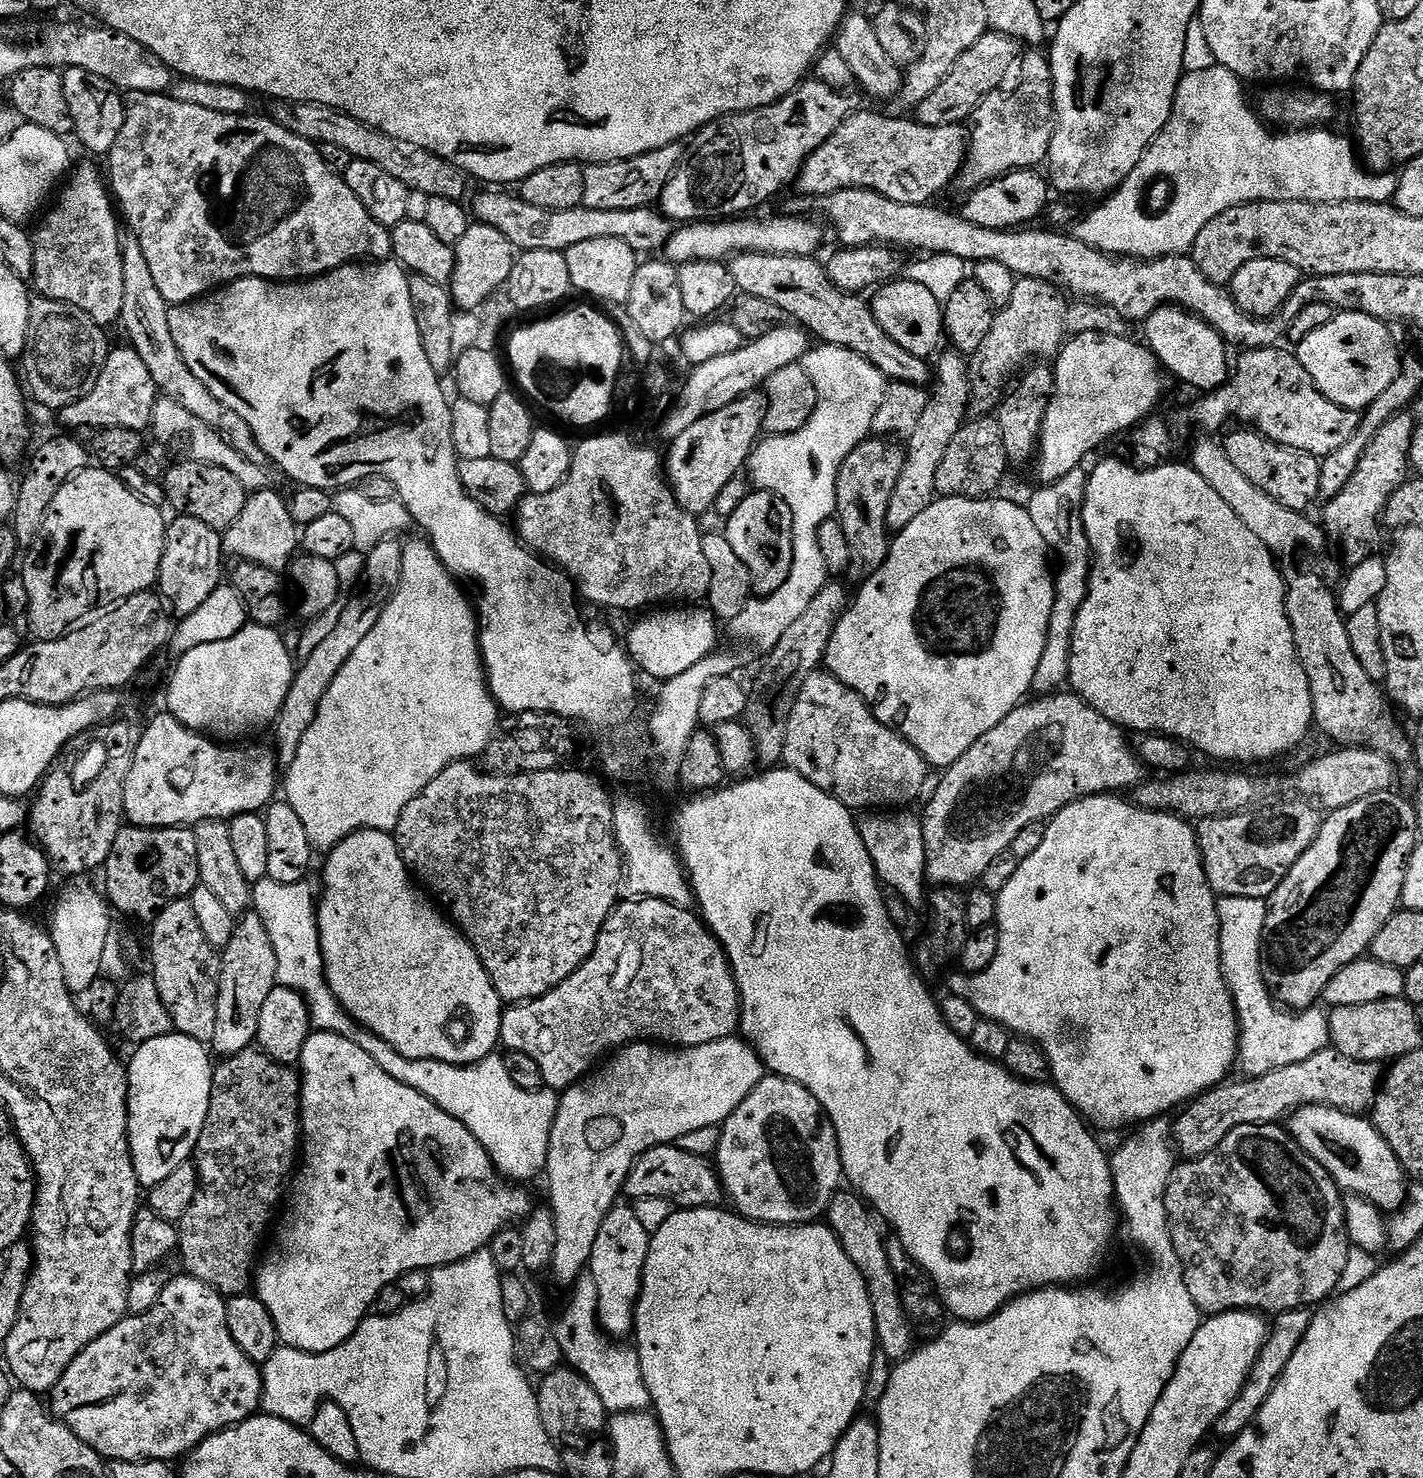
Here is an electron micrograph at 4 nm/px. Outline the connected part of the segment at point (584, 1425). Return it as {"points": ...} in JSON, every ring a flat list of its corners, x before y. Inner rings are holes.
{"points":[[561,1366,555,1372,549,1372,538,1384,540,1413,548,1435,553,1437,557,1445,565,1449,572,1448,576,1440,588,1440,591,1436,605,1435,610,1424,610,1414,602,1406,602,1398,598,1398,598,1390,586,1382,586,1378,568,1366]]}

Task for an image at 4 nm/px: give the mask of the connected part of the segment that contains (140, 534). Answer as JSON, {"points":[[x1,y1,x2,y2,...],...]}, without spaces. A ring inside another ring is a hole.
{"points":[[89,466,66,481,62,490,54,494,54,502,50,502,39,540,27,549,25,556,28,557,22,569,26,593,29,594,26,620,32,623,36,640,56,640,85,623,97,610,115,606,139,592,147,592,160,579,165,513,138,498,138,494,131,492,127,483,116,476,119,475,115,471,103,466]]}

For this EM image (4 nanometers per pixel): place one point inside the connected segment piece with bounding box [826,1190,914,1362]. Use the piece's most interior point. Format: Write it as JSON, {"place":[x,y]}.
{"place":[847,1215]}

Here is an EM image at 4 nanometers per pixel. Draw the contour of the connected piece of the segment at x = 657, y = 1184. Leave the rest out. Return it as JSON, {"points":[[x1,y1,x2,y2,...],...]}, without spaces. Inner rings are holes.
{"points":[[659,1144,656,1148,646,1150,642,1158,630,1170,624,1183,623,1195,632,1196,633,1201,658,1198,666,1200,677,1209,714,1208,723,1205,726,1193,720,1183,720,1174,713,1161,696,1152,687,1152,676,1144]]}

